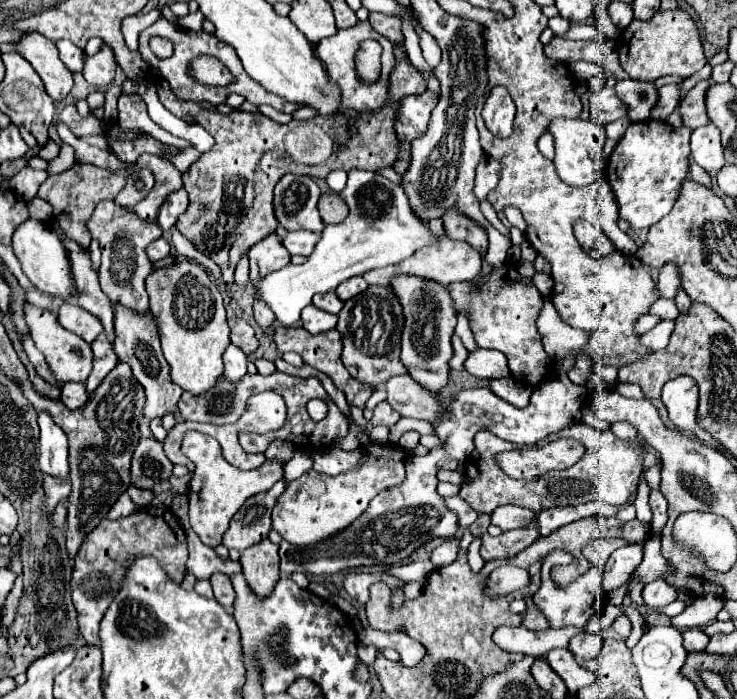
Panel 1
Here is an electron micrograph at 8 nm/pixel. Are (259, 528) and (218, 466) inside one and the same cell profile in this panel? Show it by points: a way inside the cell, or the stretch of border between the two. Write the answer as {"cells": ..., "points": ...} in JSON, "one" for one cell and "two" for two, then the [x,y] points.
{"cells":"two","points":[[222,543],[223,534],[229,529],[233,516],[237,513],[237,510],[241,509],[245,500],[253,497],[255,494],[270,490],[277,483]]}

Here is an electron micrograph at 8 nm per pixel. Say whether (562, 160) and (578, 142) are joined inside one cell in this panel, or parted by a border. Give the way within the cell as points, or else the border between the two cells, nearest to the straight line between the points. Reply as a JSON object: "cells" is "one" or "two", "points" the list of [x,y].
{"cells":"one","points":[[569,143]]}

